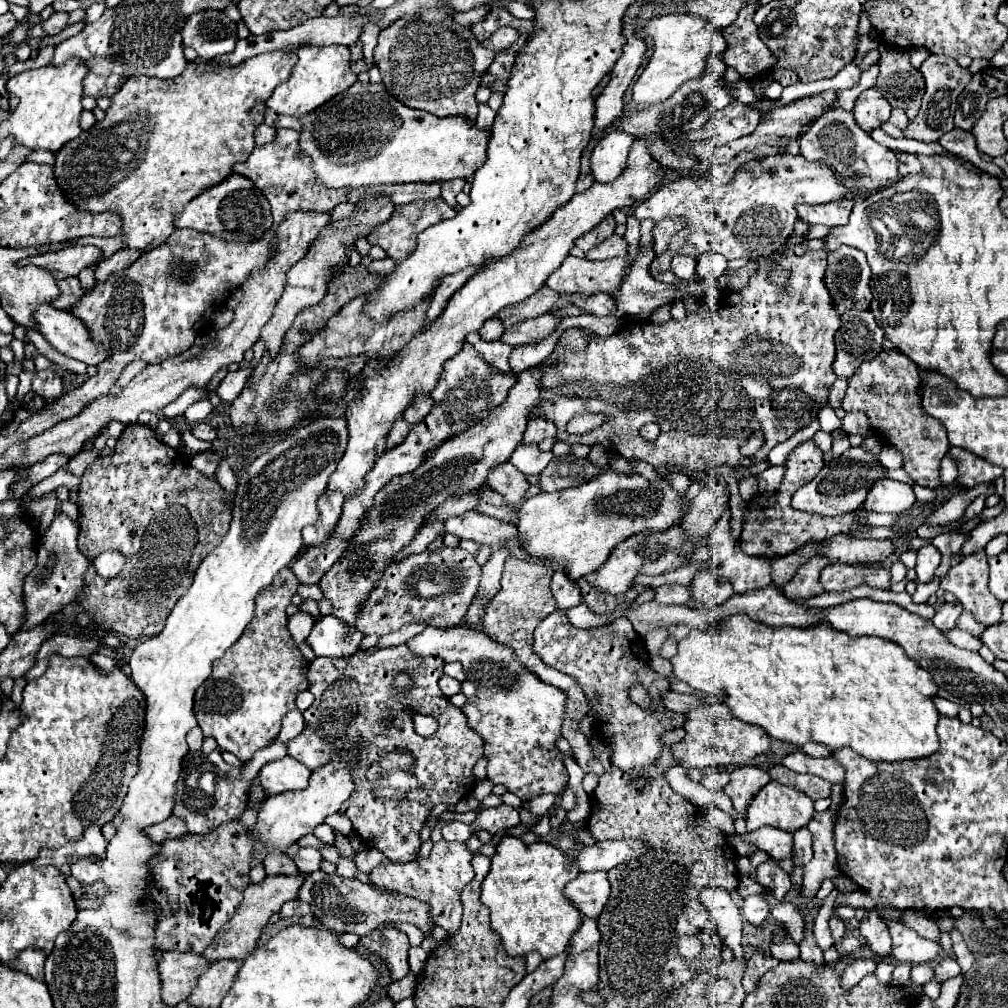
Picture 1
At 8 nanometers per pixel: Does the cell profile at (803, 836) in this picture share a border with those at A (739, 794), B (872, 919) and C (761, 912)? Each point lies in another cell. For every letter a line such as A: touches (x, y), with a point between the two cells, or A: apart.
A: apart
B: apart
C: apart

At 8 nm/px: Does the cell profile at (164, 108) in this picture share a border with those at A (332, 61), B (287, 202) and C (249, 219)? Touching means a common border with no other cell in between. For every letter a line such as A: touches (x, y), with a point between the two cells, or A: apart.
A: touches (287, 78)
B: touches (243, 160)
C: touches (195, 197)

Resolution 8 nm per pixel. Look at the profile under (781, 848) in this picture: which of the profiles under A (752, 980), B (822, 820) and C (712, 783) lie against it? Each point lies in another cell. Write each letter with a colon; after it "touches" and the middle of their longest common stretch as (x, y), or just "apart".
A: apart
B: apart
C: apart

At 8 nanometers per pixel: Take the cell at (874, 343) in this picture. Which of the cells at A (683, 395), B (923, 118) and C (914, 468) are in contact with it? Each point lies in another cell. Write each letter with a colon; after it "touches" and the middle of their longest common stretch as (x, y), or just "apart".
A: touches (835, 348)
B: apart
C: touches (866, 362)

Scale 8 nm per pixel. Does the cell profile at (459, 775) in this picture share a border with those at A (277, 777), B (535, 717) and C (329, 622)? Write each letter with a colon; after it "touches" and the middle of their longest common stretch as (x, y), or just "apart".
A: touches (300, 761)
B: touches (473, 731)
C: touches (338, 657)

